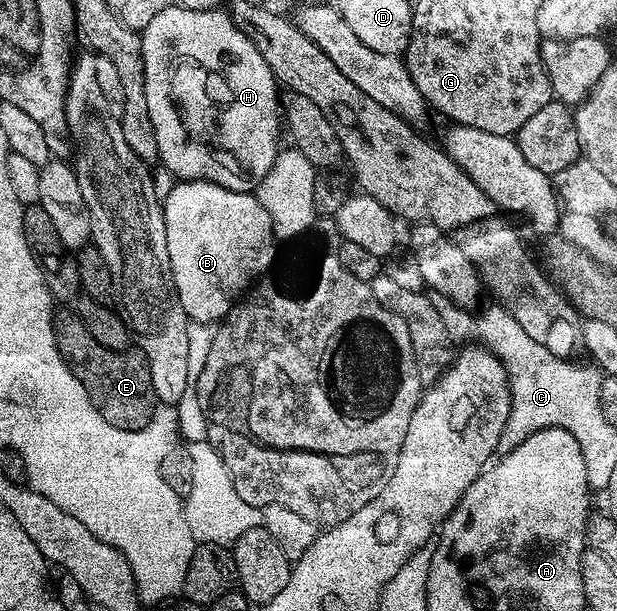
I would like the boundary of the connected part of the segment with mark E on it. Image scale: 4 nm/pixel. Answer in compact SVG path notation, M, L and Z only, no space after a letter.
M75 317L59 320L56 328L56 343L64 354L68 366L82 381L90 400L102 413L102 417L118 429L138 430L146 425L158 404L154 393L154 381L150 381L150 365L146 353L138 349L115 351L100 345Z

